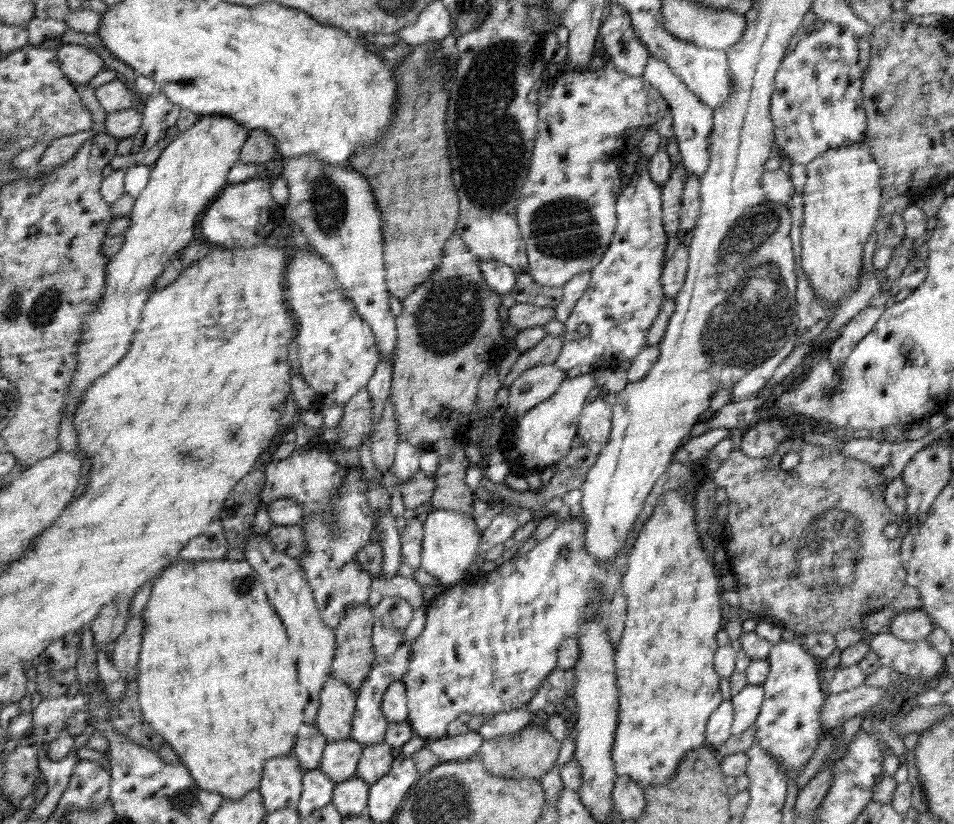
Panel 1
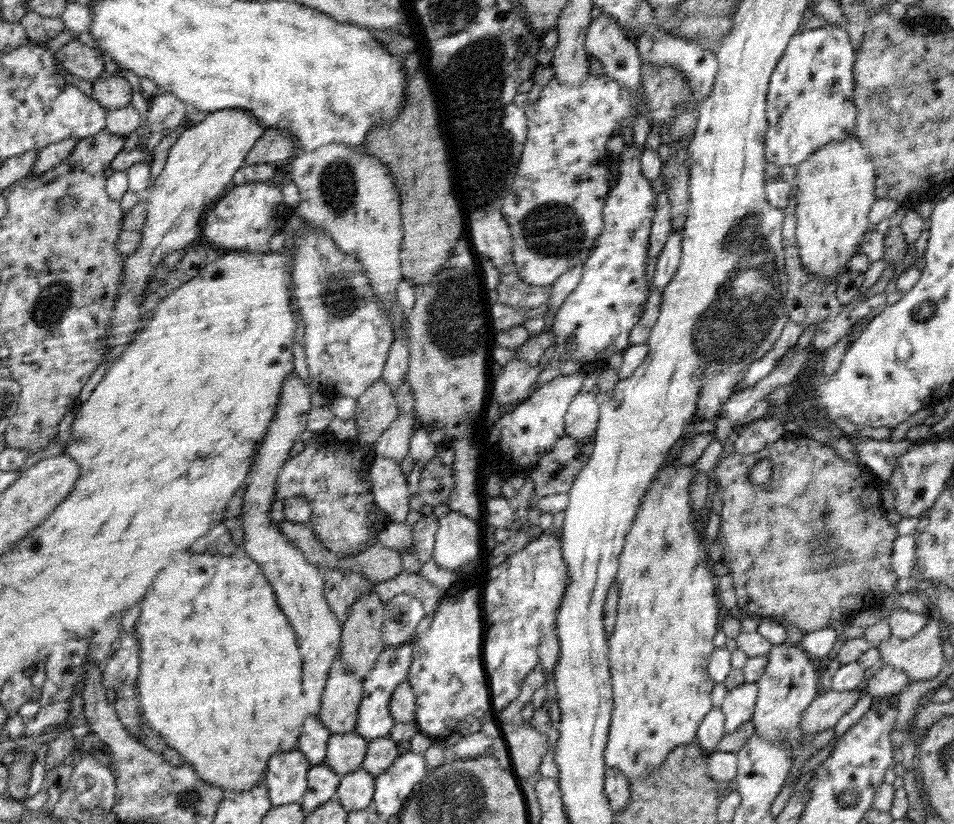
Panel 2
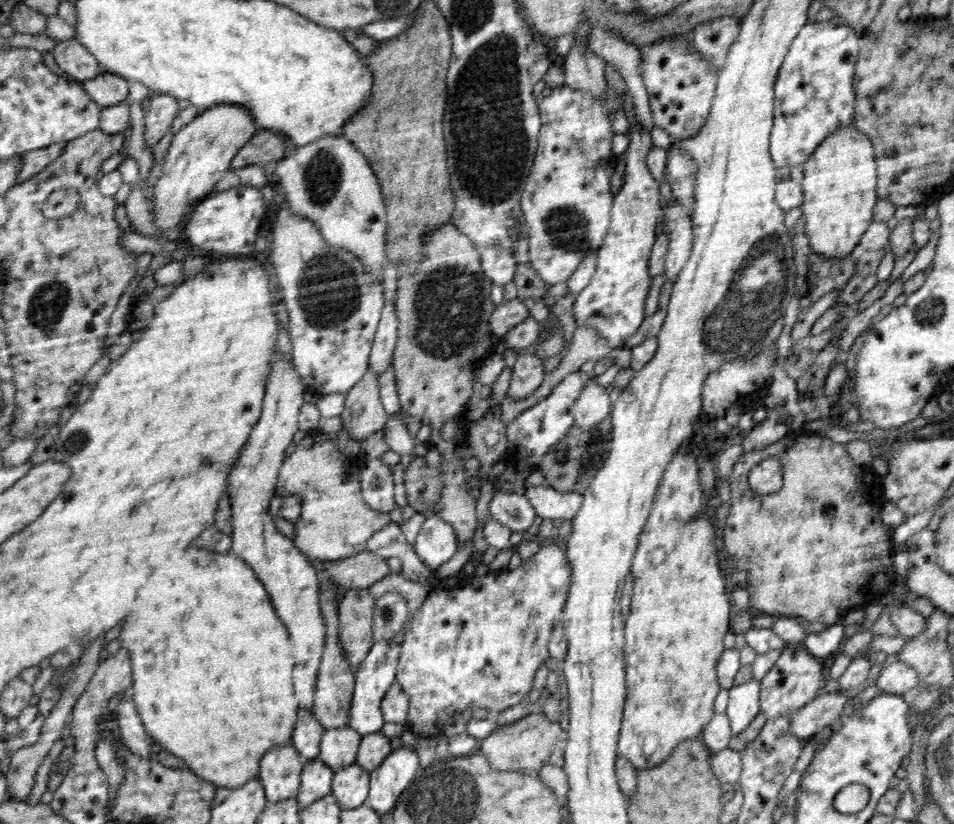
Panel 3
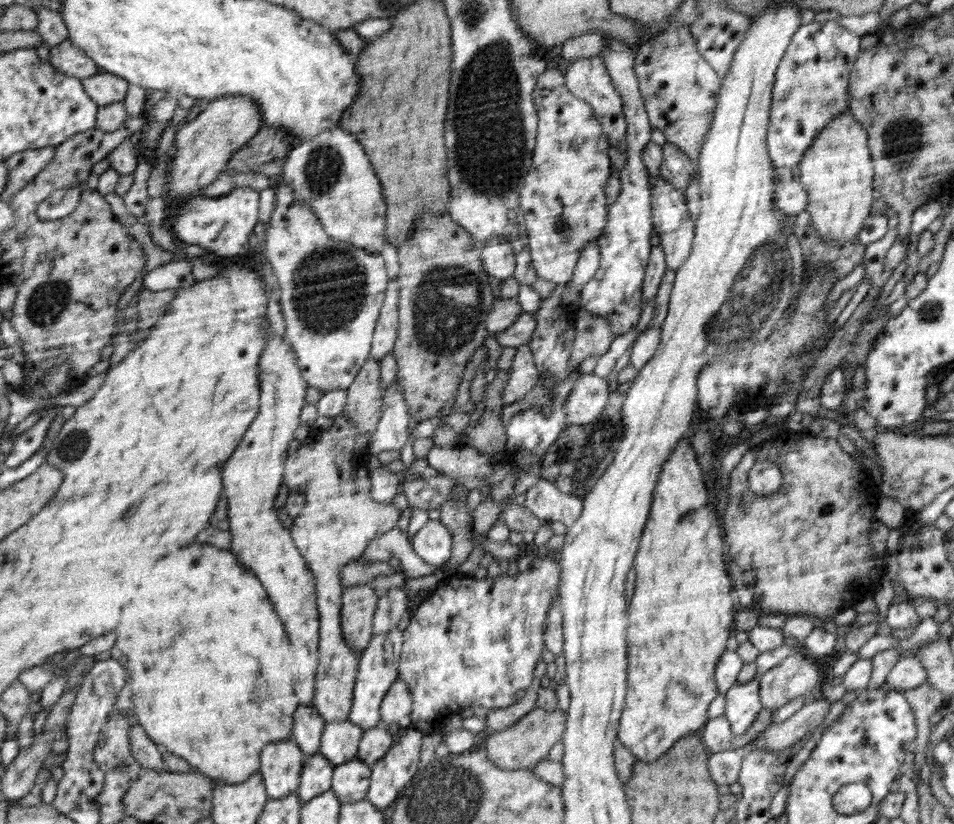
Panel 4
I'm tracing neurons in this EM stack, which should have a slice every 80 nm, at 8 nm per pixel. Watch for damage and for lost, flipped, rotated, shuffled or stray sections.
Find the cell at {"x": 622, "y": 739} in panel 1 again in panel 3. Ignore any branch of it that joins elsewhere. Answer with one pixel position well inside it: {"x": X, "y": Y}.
{"x": 674, "y": 634}

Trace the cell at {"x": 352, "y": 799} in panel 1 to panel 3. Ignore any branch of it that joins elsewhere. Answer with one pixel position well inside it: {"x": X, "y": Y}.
{"x": 352, "y": 787}

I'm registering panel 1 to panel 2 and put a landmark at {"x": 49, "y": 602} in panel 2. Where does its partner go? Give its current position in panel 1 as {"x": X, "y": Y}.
{"x": 46, "y": 602}

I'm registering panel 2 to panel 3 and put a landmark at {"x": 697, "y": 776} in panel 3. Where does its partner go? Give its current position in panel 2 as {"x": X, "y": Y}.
{"x": 689, "y": 777}

